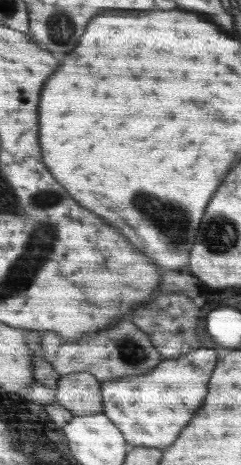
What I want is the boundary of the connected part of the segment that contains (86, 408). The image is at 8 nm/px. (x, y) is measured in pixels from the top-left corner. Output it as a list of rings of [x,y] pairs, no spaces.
[[[91,372],[62,375],[55,389],[56,401],[73,416],[103,413],[101,384]]]

